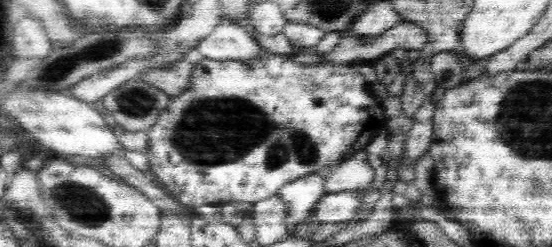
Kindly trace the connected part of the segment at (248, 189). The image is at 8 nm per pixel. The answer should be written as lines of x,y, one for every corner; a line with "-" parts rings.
263,53
260,57
245,60
211,60
204,58
194,64
190,85
177,96
170,97
169,104
158,116
158,121
147,129
148,131
148,170
154,176
159,186
165,188
181,205
201,206
211,202
225,203
255,203
277,195
281,187
296,178
323,171
327,178
332,170
340,165
352,154
361,150
368,150
368,144
379,129
386,127
387,118
383,115
381,101
377,102
371,94
369,82
357,71
355,62
352,64
317,63
316,65
305,65
297,61
287,59
287,56
273,53

